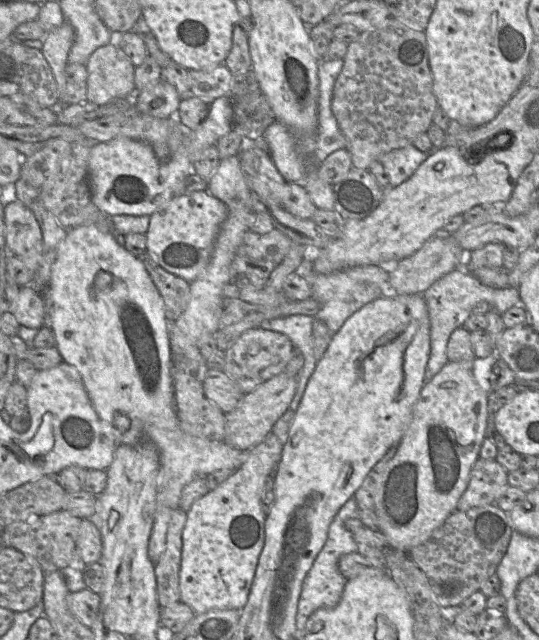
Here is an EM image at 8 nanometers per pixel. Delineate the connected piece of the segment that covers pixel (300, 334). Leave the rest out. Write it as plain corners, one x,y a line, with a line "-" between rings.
296,314
264,320
260,327
286,335
294,347
300,349
304,357
304,364
298,376
295,395
290,403
290,410
296,412
303,397
308,381
316,367
318,360
313,352
312,327
315,317

